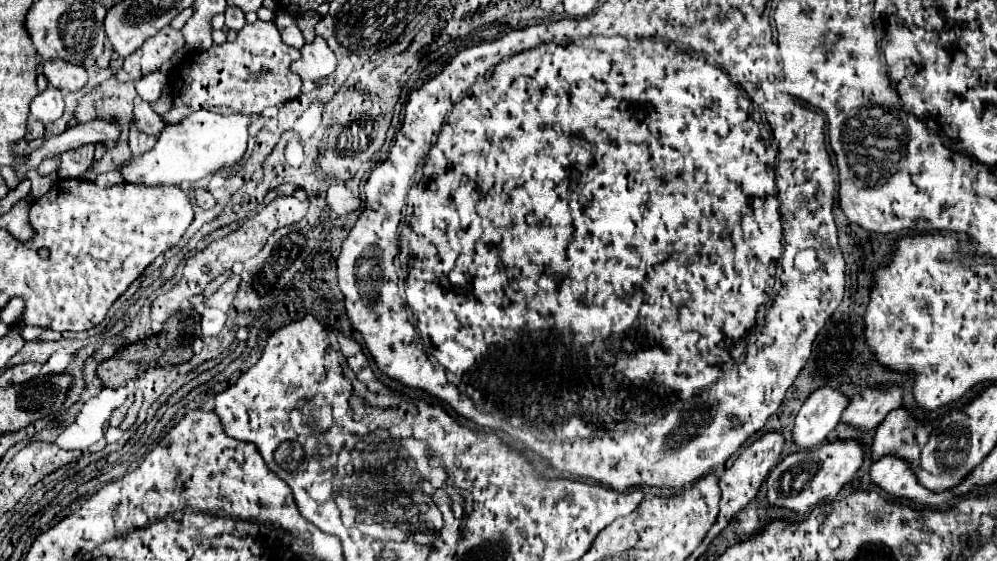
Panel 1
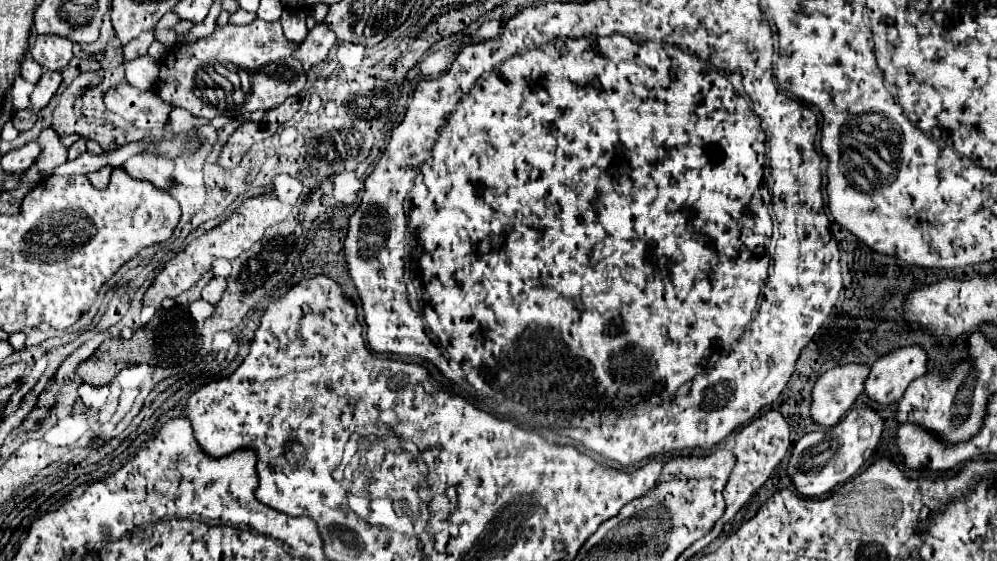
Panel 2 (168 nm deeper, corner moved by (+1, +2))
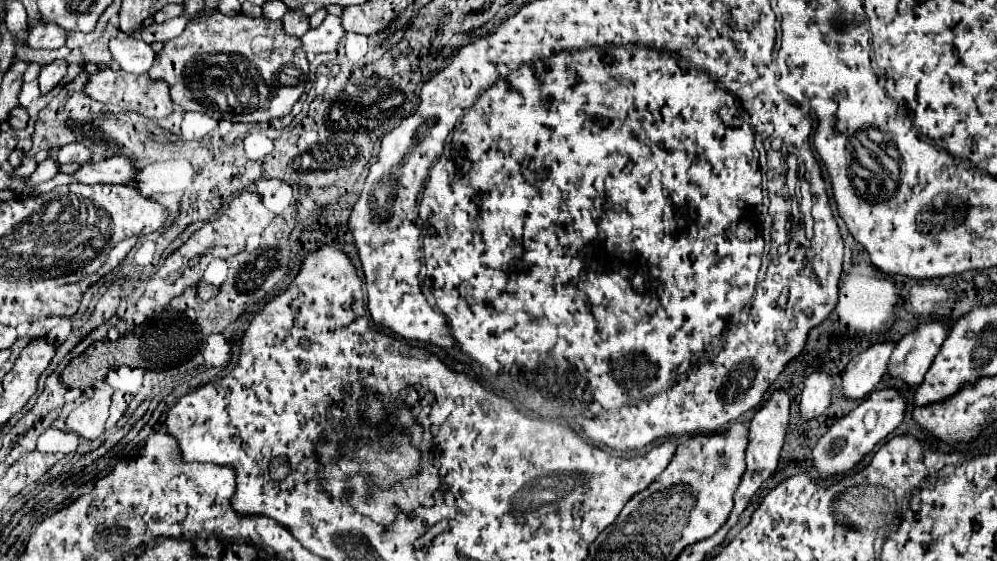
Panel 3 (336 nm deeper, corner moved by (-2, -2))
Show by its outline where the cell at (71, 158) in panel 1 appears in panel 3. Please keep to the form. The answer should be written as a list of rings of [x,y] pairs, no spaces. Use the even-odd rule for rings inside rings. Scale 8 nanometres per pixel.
[[[70,144],[70,146],[64,146],[57,154],[57,161],[63,164],[86,164],[86,162],[90,162],[90,158],[92,158],[92,154],[90,154],[88,148],[84,148],[82,144]]]

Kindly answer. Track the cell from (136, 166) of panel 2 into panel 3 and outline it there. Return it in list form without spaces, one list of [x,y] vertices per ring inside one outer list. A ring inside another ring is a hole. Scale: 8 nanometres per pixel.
[[[112,156],[94,164],[80,166],[72,176],[80,184],[126,184],[132,182],[136,166],[126,156]]]

